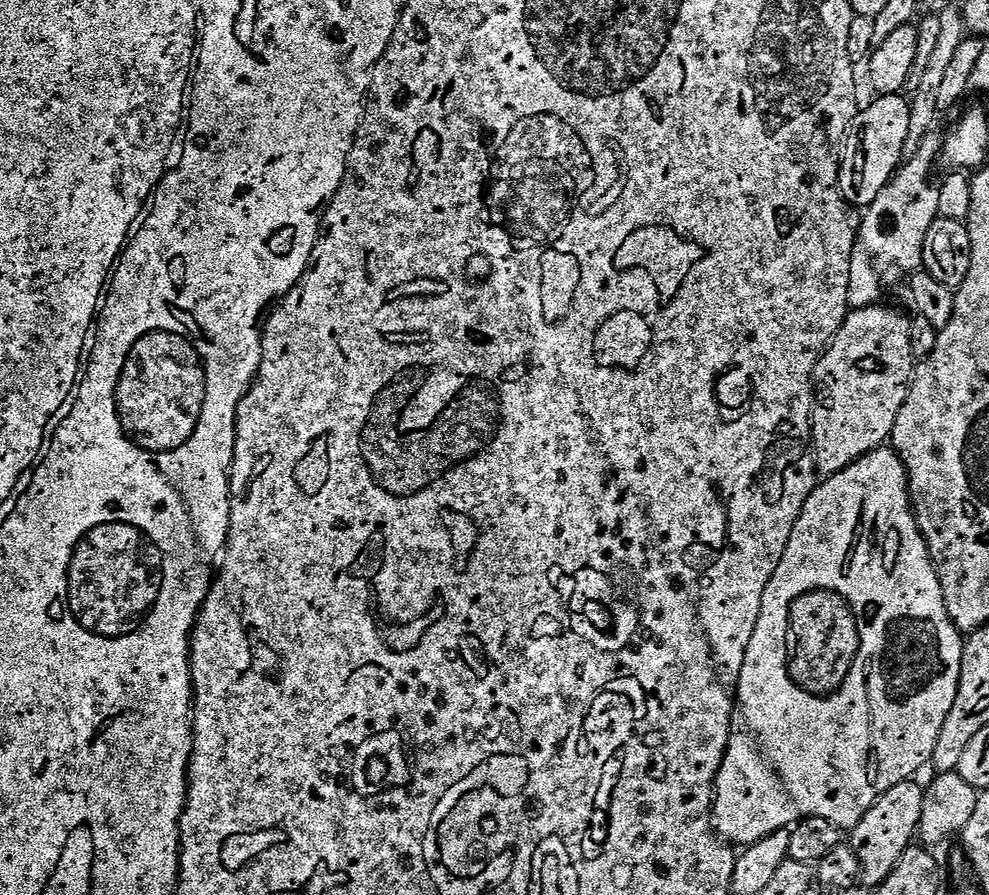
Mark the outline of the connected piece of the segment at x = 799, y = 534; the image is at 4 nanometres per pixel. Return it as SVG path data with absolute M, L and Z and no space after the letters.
M878 447L820 483L824 484L818 485L809 494L808 501L802 504L800 517L786 546L786 554L782 554L782 562L778 570L774 570L774 578L770 578L766 594L762 594L758 626L754 630L754 638L750 638L740 685L736 688L737 705L732 718L732 736L728 739L728 749L720 773L716 776L712 802L714 831L717 837L732 846L758 842L771 832L788 828L805 816L826 818L841 830L856 828L877 798L898 782L913 779L917 775L915 772L931 761L942 722L946 722L946 714L950 714L950 706L954 706L954 698L958 694L964 640L944 605L936 565L928 555L928 543L916 524L908 495L908 474L904 471L899 454L891 447Z

